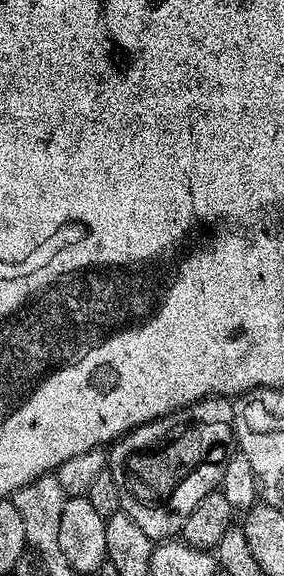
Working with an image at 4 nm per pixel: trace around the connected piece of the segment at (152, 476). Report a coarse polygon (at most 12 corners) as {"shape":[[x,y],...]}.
{"shape":[[210,397],[112,444],[121,510],[180,536],[235,451]]}

